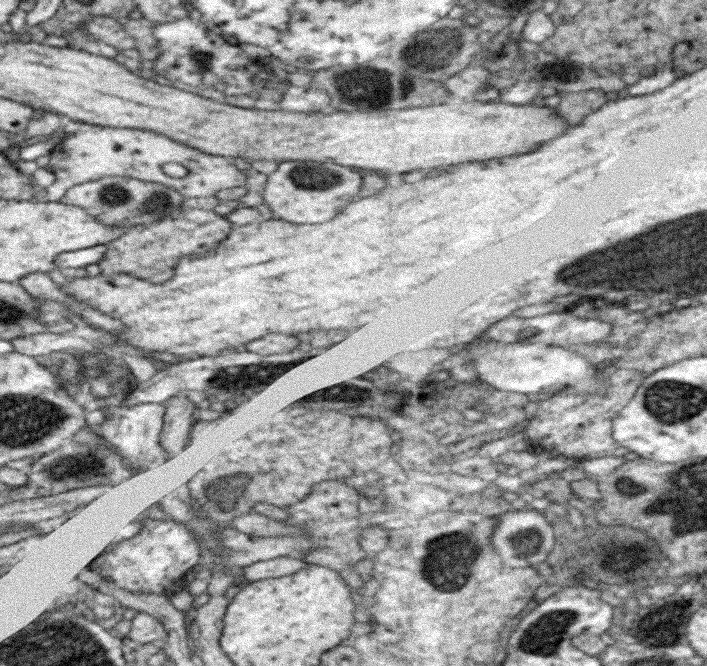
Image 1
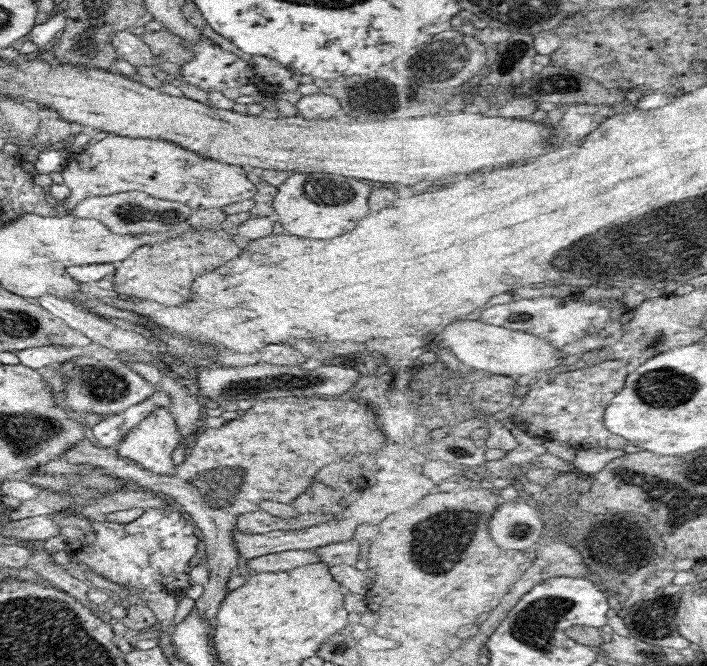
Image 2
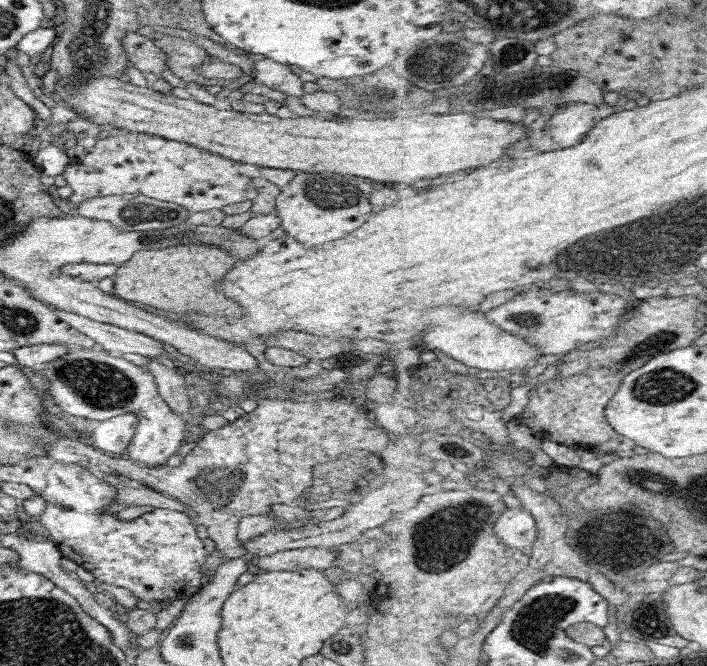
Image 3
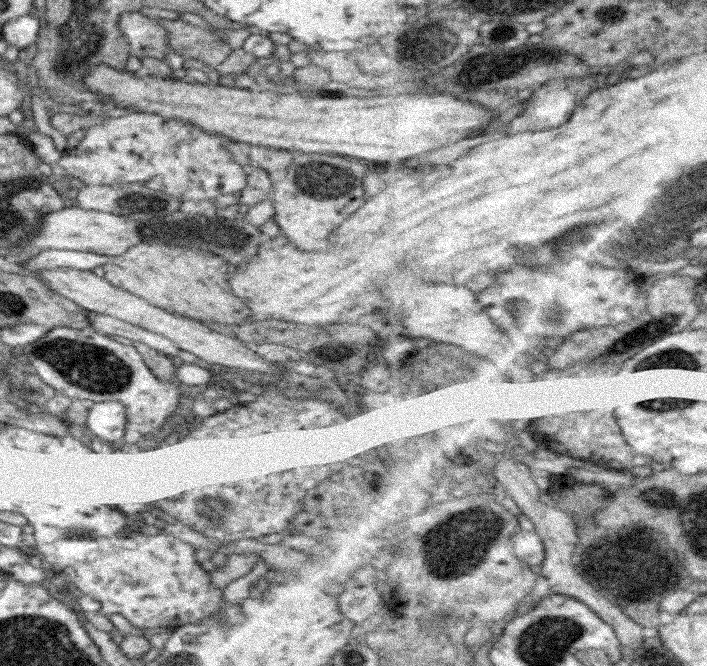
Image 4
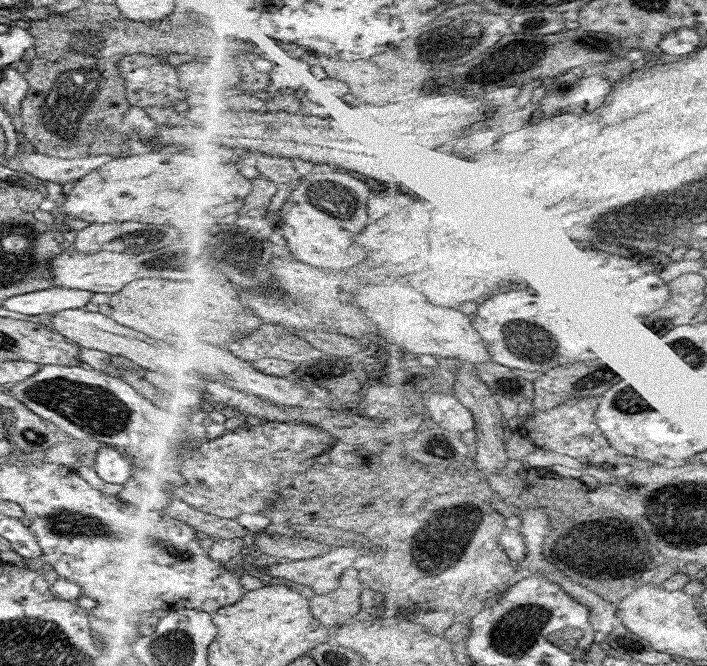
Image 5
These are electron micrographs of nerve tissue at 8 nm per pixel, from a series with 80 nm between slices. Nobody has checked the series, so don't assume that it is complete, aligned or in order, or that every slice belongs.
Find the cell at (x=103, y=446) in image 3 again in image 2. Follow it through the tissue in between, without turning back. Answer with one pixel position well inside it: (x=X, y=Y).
(x=107, y=433)

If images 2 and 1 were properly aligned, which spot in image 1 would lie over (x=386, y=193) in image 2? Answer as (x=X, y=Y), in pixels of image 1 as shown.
(x=377, y=181)

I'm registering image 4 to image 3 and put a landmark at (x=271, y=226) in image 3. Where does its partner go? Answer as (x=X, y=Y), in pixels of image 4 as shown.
(x=263, y=219)

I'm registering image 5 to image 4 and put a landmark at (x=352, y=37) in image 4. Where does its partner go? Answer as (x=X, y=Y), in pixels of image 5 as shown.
(x=368, y=47)

